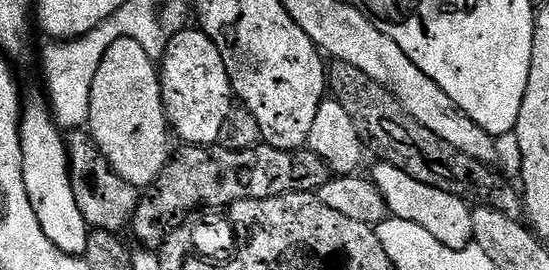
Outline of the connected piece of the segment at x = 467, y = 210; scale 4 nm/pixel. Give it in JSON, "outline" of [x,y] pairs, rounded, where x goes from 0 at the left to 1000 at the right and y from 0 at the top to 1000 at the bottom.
{"outline":[[[699,596],[687,604],[678,670],[692,696],[692,726],[699,726],[703,774],[729,815],[750,815],[750,830],[765,830],[801,904],[825,926],[843,926],[863,893],[860,859],[860,800],[863,778],[856,752],[838,741],[838,726],[823,726],[823,711],[801,711],[801,696],[787,696],[780,681],[765,681],[765,667],[750,667],[743,637],[729,637],[714,607]]]}

